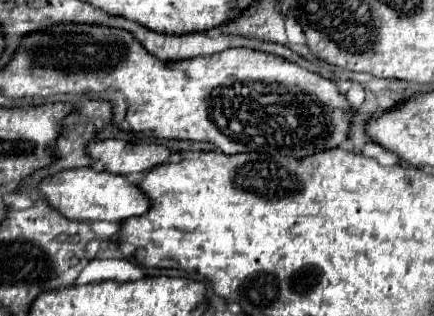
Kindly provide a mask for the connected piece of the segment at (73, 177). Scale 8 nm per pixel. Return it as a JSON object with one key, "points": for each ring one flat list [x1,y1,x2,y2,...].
{"points":[[87,167,65,169,55,175,49,175,39,183,37,189,53,209,77,221,85,221,85,219,123,221,133,215,143,215,143,211,149,209,147,197,135,187,133,181,121,175,113,175,107,171,93,171]]}

